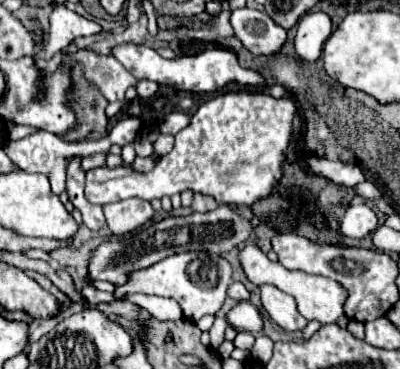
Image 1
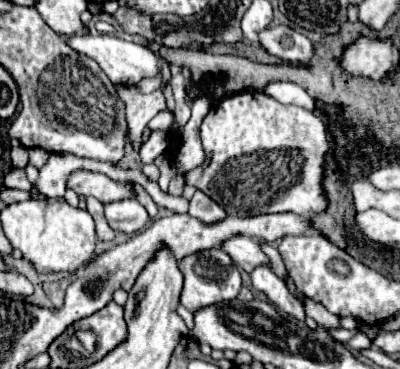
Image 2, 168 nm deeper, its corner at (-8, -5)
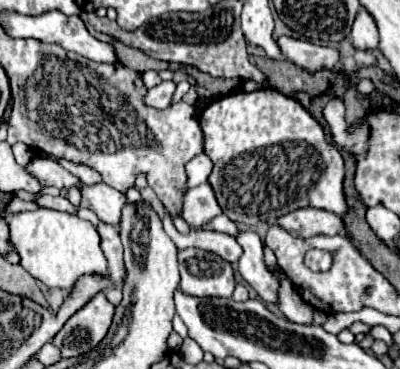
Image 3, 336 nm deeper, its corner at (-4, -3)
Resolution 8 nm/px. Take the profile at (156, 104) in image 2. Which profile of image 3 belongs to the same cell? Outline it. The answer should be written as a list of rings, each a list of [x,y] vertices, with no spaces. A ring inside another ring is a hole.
[[[160,82],[146,94],[146,104],[152,108],[168,108],[172,104],[172,94],[176,92],[174,82]]]

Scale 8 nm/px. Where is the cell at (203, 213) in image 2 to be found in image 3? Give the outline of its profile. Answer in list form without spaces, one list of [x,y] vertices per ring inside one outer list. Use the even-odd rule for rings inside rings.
[[[208,182],[188,190],[184,198],[184,220],[190,224],[190,228],[200,230],[204,224],[208,224],[218,214],[222,214],[222,210]]]

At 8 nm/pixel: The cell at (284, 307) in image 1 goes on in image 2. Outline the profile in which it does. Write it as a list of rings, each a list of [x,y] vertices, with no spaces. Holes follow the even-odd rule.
[[[266,266],[256,268],[256,270],[250,274],[250,278],[252,278],[254,288],[260,290],[260,292],[264,292],[264,294],[268,296],[268,300],[270,300],[278,310],[294,316],[294,318],[300,320],[300,322],[306,320],[306,316],[304,316],[304,306],[296,300],[296,296],[292,296],[292,294],[288,292],[286,282],[284,282],[280,276],[276,276],[270,268],[266,268]]]

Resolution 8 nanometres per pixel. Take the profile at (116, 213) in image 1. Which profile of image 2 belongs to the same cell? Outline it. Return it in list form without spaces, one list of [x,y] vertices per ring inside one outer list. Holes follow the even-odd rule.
[[[120,200],[116,204],[106,204],[104,212],[108,224],[116,232],[124,234],[136,234],[150,222],[146,208],[138,200]]]

